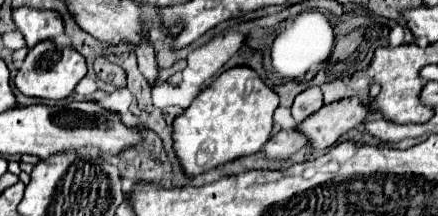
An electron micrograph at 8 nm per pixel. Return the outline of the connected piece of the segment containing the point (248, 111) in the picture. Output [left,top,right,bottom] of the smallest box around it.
[173,65,279,177]

